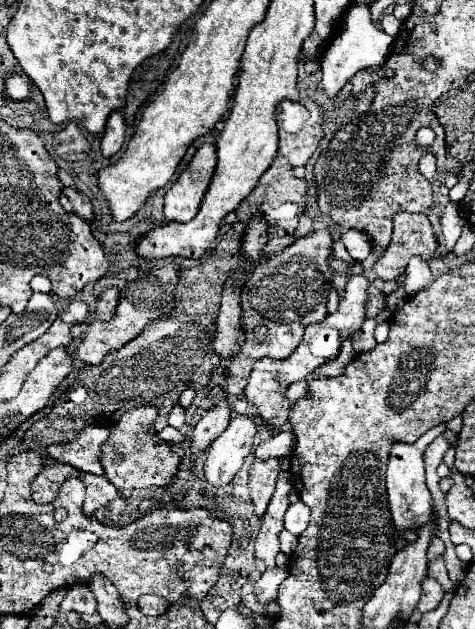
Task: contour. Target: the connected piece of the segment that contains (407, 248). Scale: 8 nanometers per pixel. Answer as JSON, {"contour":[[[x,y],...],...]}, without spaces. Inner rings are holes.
{"contour":[[[398,212],[394,214],[392,240],[382,258],[374,264],[374,274],[382,280],[398,280],[412,256],[430,262],[434,258],[436,246],[436,234],[424,214]]]}

